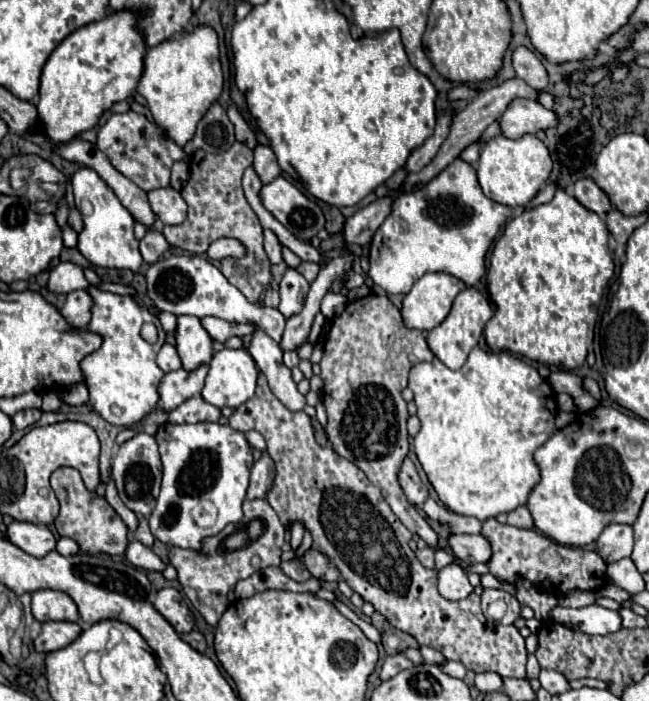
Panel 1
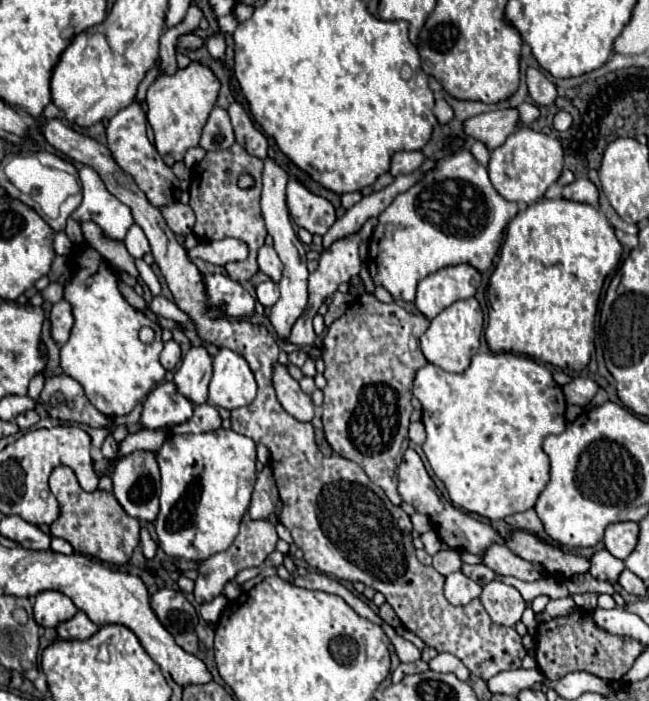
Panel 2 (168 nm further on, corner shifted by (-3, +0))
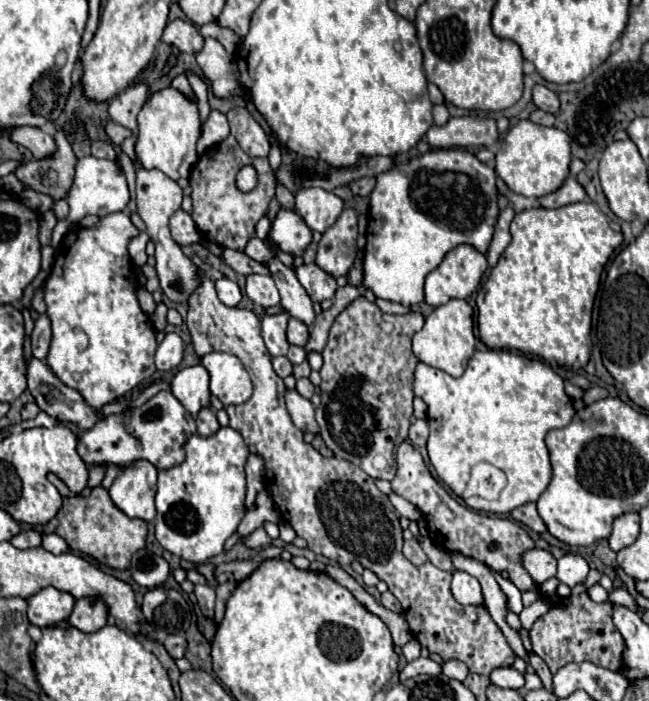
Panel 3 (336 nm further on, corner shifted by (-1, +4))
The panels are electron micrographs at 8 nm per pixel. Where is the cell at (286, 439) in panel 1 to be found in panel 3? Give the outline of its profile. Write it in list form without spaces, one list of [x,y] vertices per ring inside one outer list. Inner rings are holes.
[[[196,269],[198,287],[188,297],[188,317],[186,325],[192,335],[192,345],[198,353],[198,357],[204,357],[212,351],[226,351],[234,353],[244,369],[250,373],[250,379],[254,383],[254,395],[242,403],[242,405],[230,405],[226,407],[226,413],[230,417],[230,427],[236,429],[250,453],[258,453],[266,463],[266,489],[274,497],[274,503],[282,511],[284,519],[294,527],[298,537],[304,537],[308,541],[308,549],[316,555],[324,555],[330,561],[336,561],[340,567],[348,567],[354,561],[358,561],[364,569],[370,569],[380,581],[384,581],[390,589],[390,593],[400,601],[402,613],[410,625],[412,635],[424,645],[430,653],[438,653],[442,659],[458,659],[468,665],[472,673],[478,675],[490,675],[496,667],[510,667],[516,659],[512,647],[508,645],[506,637],[502,635],[502,629],[492,621],[488,611],[484,611],[484,605],[460,605],[450,593],[450,573],[434,567],[430,561],[416,567],[402,555],[402,527],[400,527],[400,515],[392,507],[388,495],[384,495],[372,477],[368,477],[360,467],[346,459],[338,457],[322,457],[310,443],[304,443],[302,431],[292,423],[286,405],[284,405],[284,381],[274,373],[272,369],[272,355],[268,353],[264,339],[262,339],[262,327],[260,319],[250,309],[240,307],[226,307],[214,289],[214,281],[202,271]]]

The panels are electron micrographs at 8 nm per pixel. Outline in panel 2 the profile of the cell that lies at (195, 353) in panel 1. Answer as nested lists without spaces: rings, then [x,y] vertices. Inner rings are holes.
[[[192,347],[182,365],[176,369],[172,383],[176,385],[178,393],[190,399],[194,405],[208,401],[208,383],[212,377],[212,357],[206,353],[204,347]]]

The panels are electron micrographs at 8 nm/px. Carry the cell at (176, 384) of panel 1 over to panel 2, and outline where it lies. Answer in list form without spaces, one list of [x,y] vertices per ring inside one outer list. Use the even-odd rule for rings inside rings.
[[[166,381],[152,389],[144,401],[140,415],[140,429],[170,431],[174,425],[190,419],[194,405],[182,397],[172,381]]]

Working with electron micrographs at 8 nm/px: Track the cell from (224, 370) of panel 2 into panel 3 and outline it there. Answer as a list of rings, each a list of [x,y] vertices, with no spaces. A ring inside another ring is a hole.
[[[208,353],[200,361],[210,373],[210,393],[216,395],[226,407],[244,403],[252,397],[250,375],[240,359],[232,353]]]

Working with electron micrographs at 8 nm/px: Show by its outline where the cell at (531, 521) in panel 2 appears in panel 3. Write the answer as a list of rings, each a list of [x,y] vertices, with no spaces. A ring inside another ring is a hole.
[[[526,503],[522,507],[516,507],[510,515],[512,515],[512,519],[516,519],[518,523],[530,527],[536,533],[544,533],[546,531],[546,525],[544,525],[544,521],[540,519],[540,515],[536,511],[536,503]]]

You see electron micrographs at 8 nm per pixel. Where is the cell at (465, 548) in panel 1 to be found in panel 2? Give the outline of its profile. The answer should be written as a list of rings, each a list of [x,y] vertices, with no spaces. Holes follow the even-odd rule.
[[[498,543],[486,551],[482,561],[486,567],[494,569],[498,575],[512,575],[520,581],[538,581],[546,575],[542,567],[538,567],[538,563],[530,563],[514,555],[506,545],[498,545]]]

